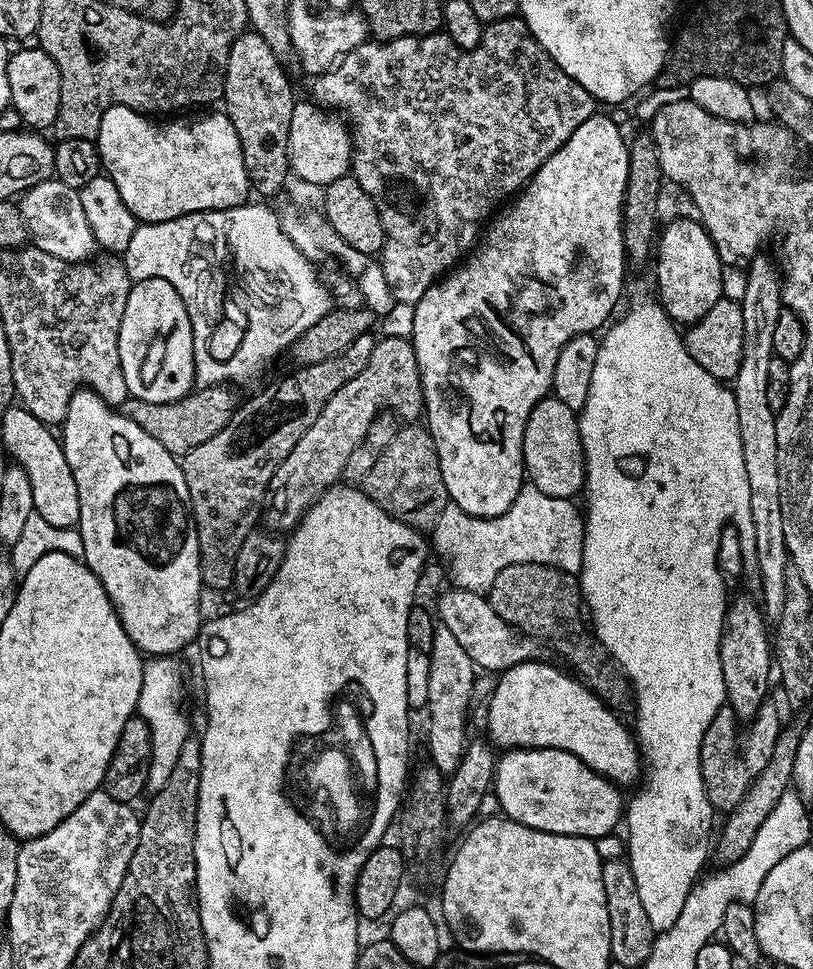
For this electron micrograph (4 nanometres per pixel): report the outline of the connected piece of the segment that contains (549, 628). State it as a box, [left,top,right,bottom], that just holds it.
[486,562,636,713]

